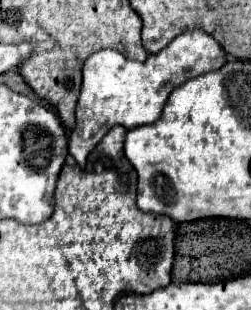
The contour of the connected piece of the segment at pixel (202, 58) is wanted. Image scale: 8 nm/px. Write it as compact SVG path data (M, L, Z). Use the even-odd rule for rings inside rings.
M184 31L166 49L162 49L162 53L150 55L142 63L134 61L134 59L128 59L122 53L110 51L110 49L108 51L104 49L104 51L98 51L94 55L90 55L84 63L84 81L82 81L78 107L76 107L76 127L70 135L70 147L68 147L70 155L76 159L76 163L80 167L84 167L88 153L100 143L100 139L108 133L110 127L124 125L126 129L132 129L132 127L154 123L162 115L164 103L176 87L180 87L182 83L186 83L192 77L198 77L198 75L208 73L208 71L216 71L224 63L226 63L226 53L224 53L222 45L204 31Z

